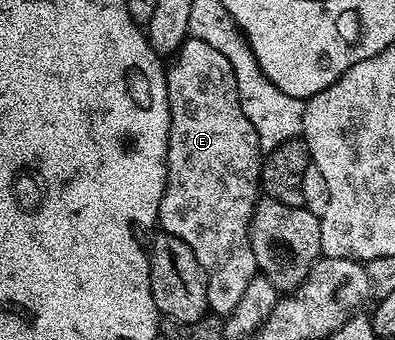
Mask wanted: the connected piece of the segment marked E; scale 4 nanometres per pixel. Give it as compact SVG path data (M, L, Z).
M189 38L171 57L170 63L166 68L170 110L168 165L158 224L163 231L169 232L174 238L182 238L182 242L194 250L194 258L198 258L198 266L202 266L206 274L208 307L215 315L226 318L234 306L242 302L246 286L250 286L258 274L248 227L262 192L260 143L254 126L250 126L250 118L246 118L242 110L242 102L238 98L238 82L227 57L218 54L218 50L214 50L214 46L207 42Z

